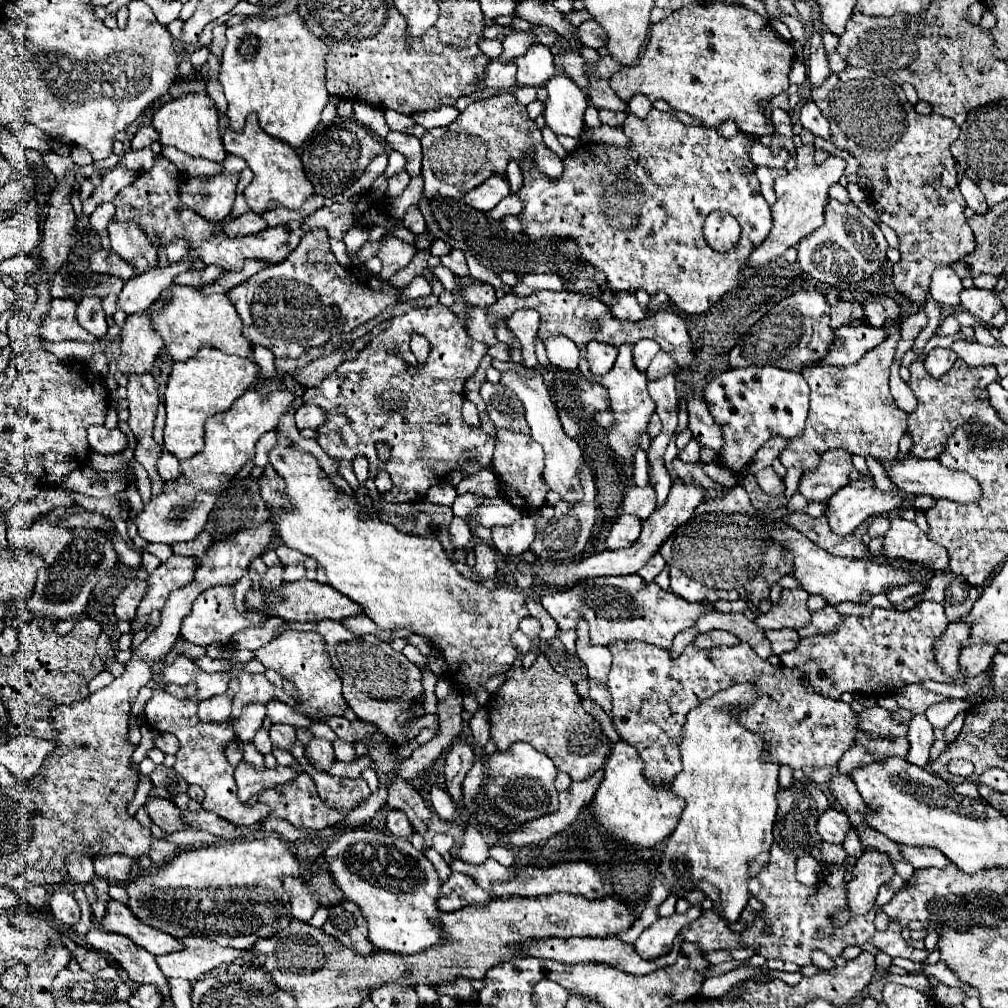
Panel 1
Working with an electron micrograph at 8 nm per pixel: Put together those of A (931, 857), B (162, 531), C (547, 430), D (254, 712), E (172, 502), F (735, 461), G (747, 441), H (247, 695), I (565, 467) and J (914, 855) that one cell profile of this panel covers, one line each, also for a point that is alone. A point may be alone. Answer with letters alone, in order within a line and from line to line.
A J
B E
C I
D
F G
H

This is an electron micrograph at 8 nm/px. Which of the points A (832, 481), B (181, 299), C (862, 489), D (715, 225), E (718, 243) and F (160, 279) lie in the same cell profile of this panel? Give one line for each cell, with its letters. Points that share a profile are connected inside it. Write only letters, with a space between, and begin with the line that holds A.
A
B
C
D E
F

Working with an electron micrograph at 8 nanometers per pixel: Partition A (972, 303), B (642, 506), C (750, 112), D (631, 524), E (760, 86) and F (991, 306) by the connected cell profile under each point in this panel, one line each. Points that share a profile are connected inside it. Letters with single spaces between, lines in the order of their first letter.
A F
B
C E
D

